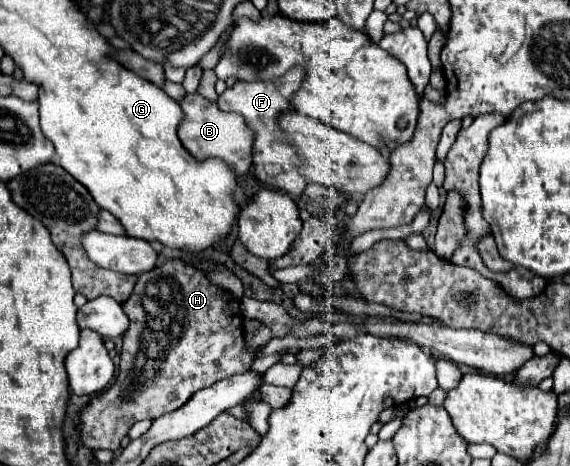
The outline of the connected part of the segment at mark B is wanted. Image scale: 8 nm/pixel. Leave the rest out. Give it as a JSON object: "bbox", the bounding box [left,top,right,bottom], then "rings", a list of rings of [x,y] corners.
{"bbox":[178,93,254,175],"rings":[[[188,93],[180,105],[184,111],[184,121],[178,129],[178,137],[186,147],[186,151],[190,151],[190,155],[196,161],[218,157],[230,163],[236,169],[236,175],[244,175],[252,165],[252,143],[254,143],[254,131],[246,125],[244,117],[238,113],[220,111],[216,103],[204,99],[198,93]]]}

